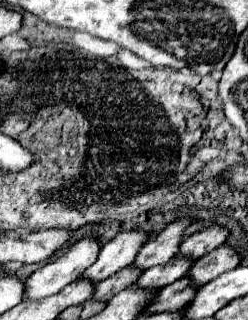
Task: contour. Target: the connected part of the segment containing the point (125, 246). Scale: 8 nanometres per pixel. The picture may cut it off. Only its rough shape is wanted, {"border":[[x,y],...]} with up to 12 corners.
{"border":[[120,231],[84,271],[92,283],[132,265],[146,231]]}

